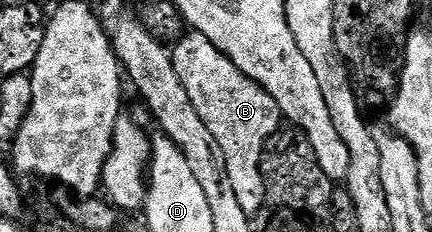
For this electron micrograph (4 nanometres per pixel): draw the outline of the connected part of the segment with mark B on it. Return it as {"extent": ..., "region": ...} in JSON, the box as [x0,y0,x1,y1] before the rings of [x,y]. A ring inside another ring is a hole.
{"extent":[172,33,284,216],"region":[[[183,33],[173,43],[172,57],[176,76],[180,76],[180,84],[184,84],[192,108],[200,112],[200,120],[208,124],[208,132],[216,136],[216,144],[220,144],[220,152],[224,152],[228,180],[232,180],[240,208],[244,208],[246,214],[257,216],[266,199],[266,186],[262,183],[262,149],[284,122],[276,100],[268,96],[263,86],[244,77],[240,68],[220,53],[208,36]]]}

